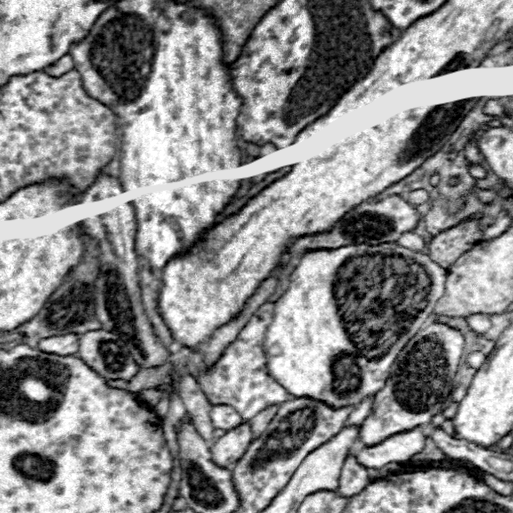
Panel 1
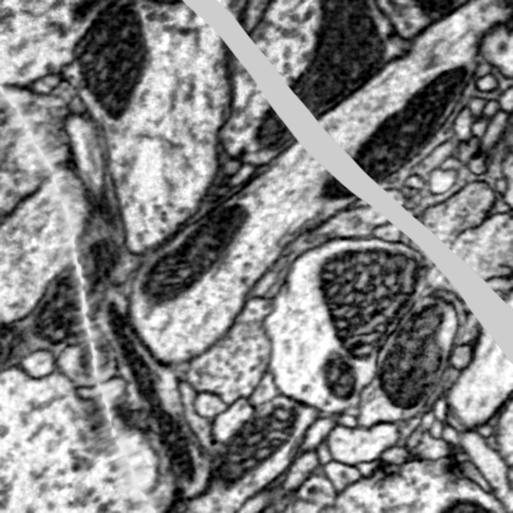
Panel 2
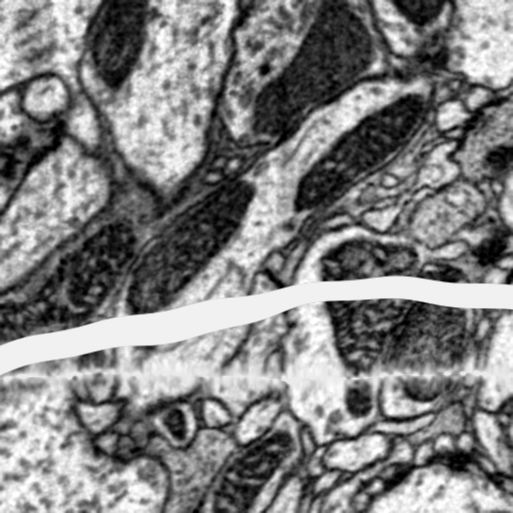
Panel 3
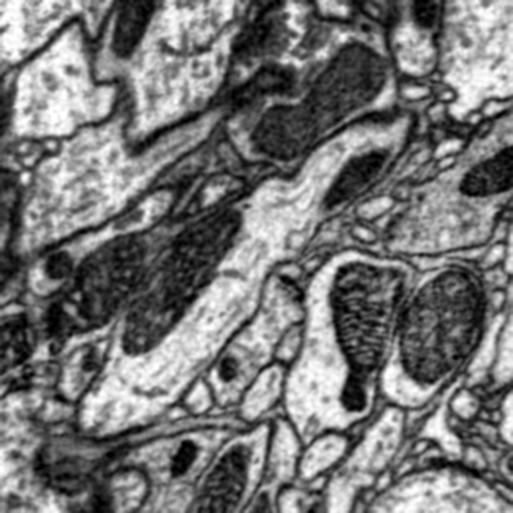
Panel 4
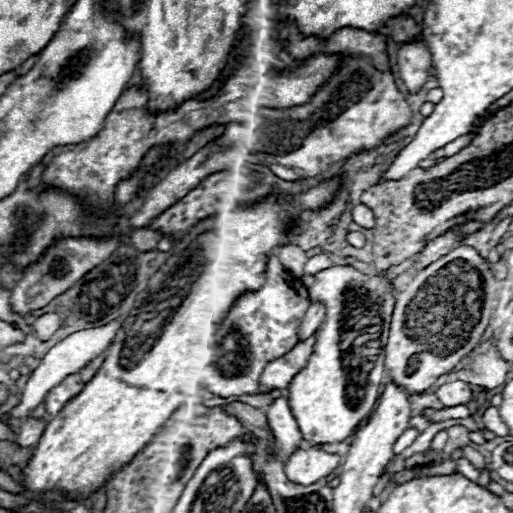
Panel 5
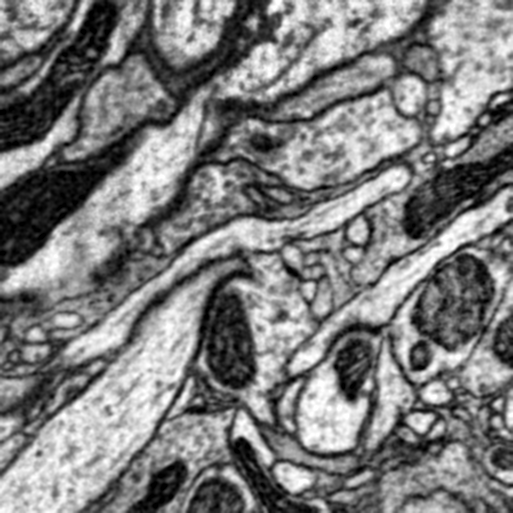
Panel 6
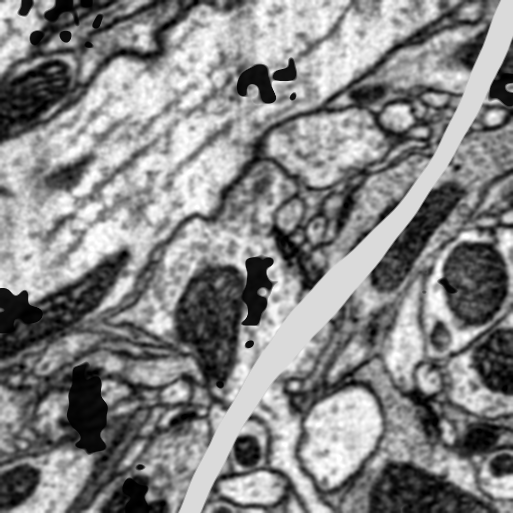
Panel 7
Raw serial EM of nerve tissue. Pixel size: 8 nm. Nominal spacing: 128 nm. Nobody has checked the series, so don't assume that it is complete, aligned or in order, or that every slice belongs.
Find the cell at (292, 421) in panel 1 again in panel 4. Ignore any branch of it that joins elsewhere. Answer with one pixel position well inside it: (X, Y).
(226, 487)

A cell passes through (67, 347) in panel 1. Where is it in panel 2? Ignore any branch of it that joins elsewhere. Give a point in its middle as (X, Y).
(38, 363)

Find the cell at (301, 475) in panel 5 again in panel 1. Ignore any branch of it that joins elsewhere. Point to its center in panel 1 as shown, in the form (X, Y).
(398, 448)

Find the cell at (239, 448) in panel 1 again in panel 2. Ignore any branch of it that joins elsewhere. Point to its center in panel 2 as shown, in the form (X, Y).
(227, 425)

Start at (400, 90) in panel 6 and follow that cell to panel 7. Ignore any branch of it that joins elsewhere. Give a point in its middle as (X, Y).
(396, 117)

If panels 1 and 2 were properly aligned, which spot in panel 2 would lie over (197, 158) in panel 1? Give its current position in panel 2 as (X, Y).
(184, 167)

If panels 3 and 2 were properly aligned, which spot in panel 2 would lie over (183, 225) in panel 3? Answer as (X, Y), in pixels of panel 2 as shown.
(177, 241)

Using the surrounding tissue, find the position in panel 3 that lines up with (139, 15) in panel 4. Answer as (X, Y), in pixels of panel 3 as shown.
(132, 7)

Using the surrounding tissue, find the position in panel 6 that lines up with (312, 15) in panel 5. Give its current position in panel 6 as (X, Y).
(311, 20)

